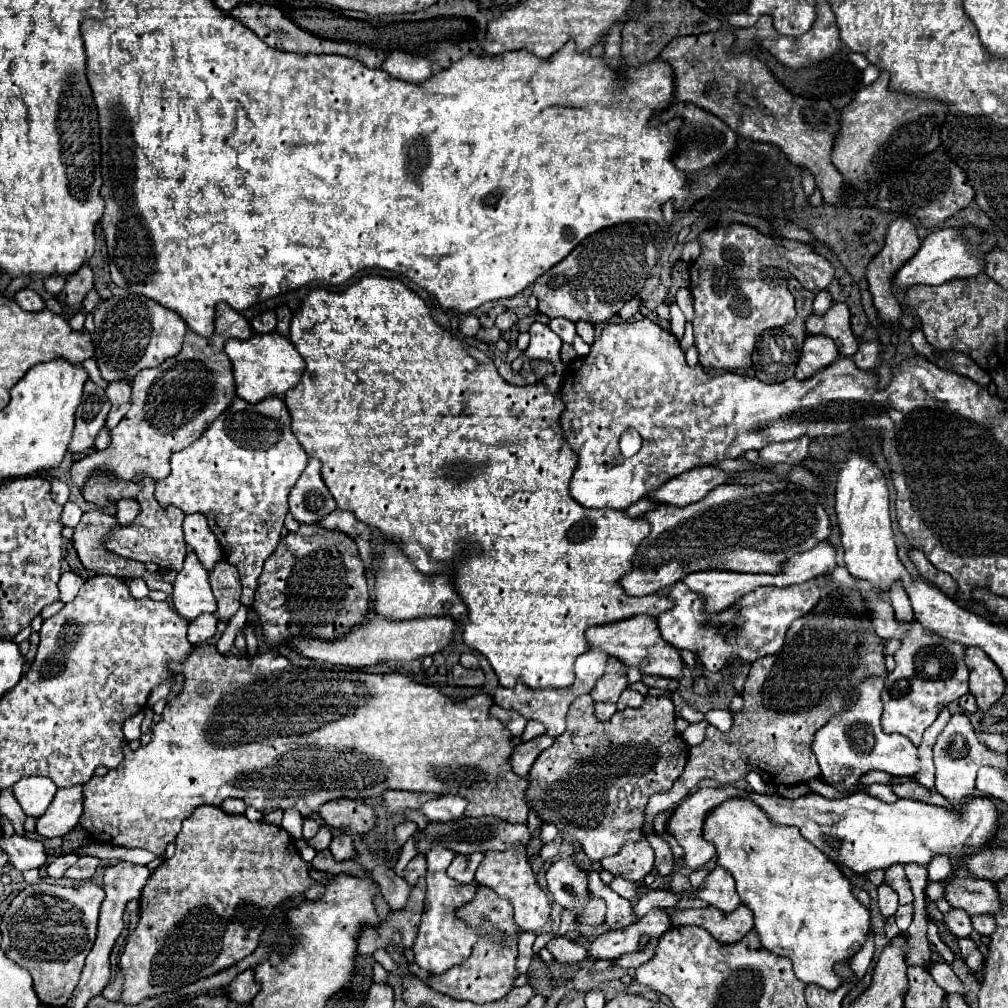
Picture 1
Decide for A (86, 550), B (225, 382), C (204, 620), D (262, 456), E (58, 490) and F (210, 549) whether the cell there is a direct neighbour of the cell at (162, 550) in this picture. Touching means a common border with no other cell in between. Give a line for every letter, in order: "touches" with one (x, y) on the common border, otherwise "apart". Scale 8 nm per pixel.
A: touches (116, 552)
B: touches (149, 478)
C: apart
D: touches (168, 506)
E: apart
F: touches (182, 530)

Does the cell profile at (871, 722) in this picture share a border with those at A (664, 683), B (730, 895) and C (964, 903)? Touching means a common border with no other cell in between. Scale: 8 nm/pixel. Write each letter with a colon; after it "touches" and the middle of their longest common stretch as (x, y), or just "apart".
A: apart
B: apart
C: apart

